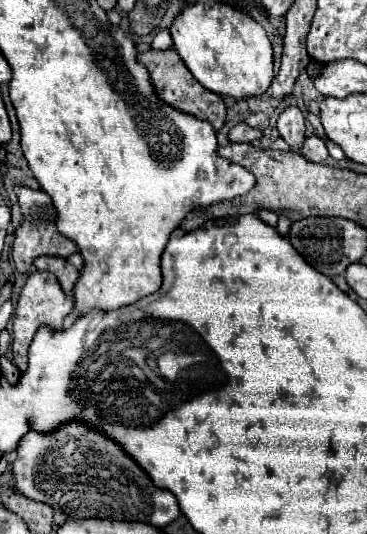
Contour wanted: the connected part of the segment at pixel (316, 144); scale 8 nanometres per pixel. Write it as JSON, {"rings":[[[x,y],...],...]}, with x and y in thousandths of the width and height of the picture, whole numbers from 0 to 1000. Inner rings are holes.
{"rings":[[[845,255],[828,262],[823,270],[823,292],[845,303],[883,303],[894,300],[894,281],[888,281],[888,270],[877,258],[866,255]]]}

